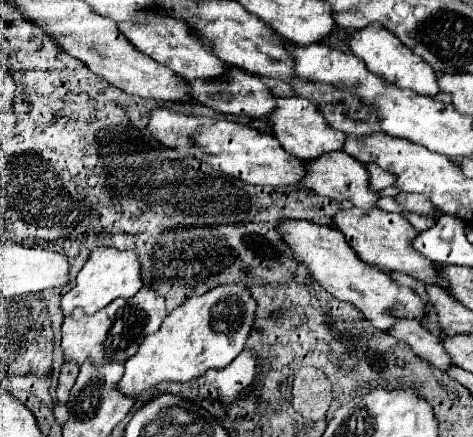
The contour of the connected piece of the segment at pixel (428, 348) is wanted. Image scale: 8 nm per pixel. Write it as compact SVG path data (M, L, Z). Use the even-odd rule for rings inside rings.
M405 318L399 320L399 322L389 330L389 334L395 336L397 340L407 342L417 356L421 356L423 360L431 362L435 368L439 368L439 370L443 370L443 372L455 366L455 364L451 362L451 356L447 354L447 350L443 348L439 336L427 332L427 330L425 330L419 322L415 322L415 320L405 320Z

